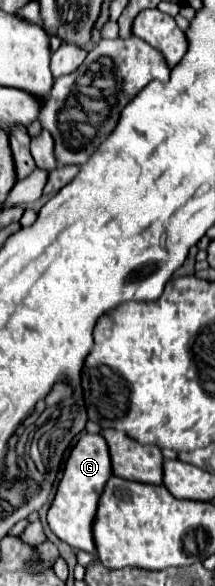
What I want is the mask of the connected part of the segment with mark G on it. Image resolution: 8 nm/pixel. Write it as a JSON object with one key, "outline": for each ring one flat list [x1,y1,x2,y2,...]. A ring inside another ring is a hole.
{"outline":[[83,434,77,446,71,450,55,500,47,512,47,522,51,530,71,548,85,550,89,554,97,552,95,540,93,540,93,524,97,516,99,498,111,476,113,476,113,468,111,468,111,456,109,456,109,446,105,438,99,434]]}

